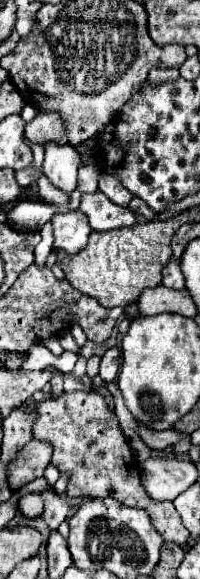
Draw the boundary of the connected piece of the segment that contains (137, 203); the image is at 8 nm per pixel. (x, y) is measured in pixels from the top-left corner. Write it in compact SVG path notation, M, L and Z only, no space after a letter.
M134 198L128 208L130 208L138 218L142 218L142 220L152 220L152 218L156 218L156 214L154 214L154 212L146 206L146 202L142 202L140 198Z

